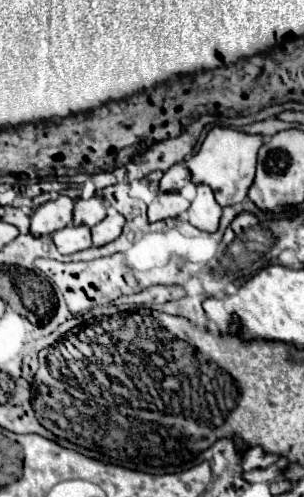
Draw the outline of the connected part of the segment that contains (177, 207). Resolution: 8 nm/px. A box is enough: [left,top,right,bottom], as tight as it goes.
[148,191,190,221]

